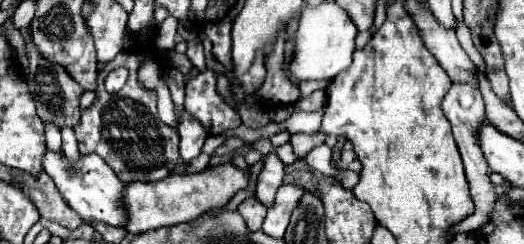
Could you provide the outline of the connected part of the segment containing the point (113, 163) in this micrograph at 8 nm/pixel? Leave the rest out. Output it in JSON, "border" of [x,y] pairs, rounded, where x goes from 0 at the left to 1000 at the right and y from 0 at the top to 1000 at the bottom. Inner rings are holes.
{"border":[[[288,164],[286,180],[271,180],[275,205],[269,205],[269,180],[263,180],[250,205],[227,213],[212,254],[200,262],[185,320],[185,402],[170,443],[155,451],[155,492],[143,525],[151,623],[189,631],[239,754],[258,738],[307,738],[323,721],[342,664],[342,549],[334,525],[311,508],[311,492],[300,475],[300,377],[281,369],[261,311],[261,287],[273,262],[275,238],[292,230],[292,205],[298,209],[290,172],[296,164]],[[223,270],[239,270],[246,287],[246,328],[223,385],[208,385],[197,336],[200,311]]]}

